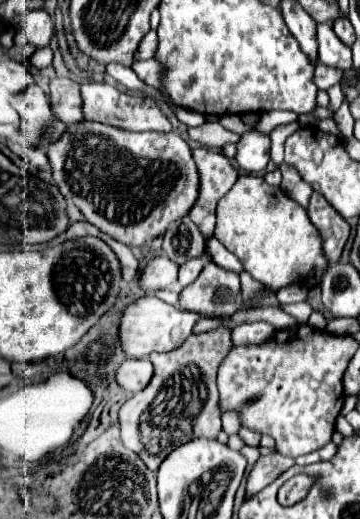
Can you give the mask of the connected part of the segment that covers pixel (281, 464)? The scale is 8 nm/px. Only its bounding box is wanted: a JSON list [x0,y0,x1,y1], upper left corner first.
[247,452,295,496]

